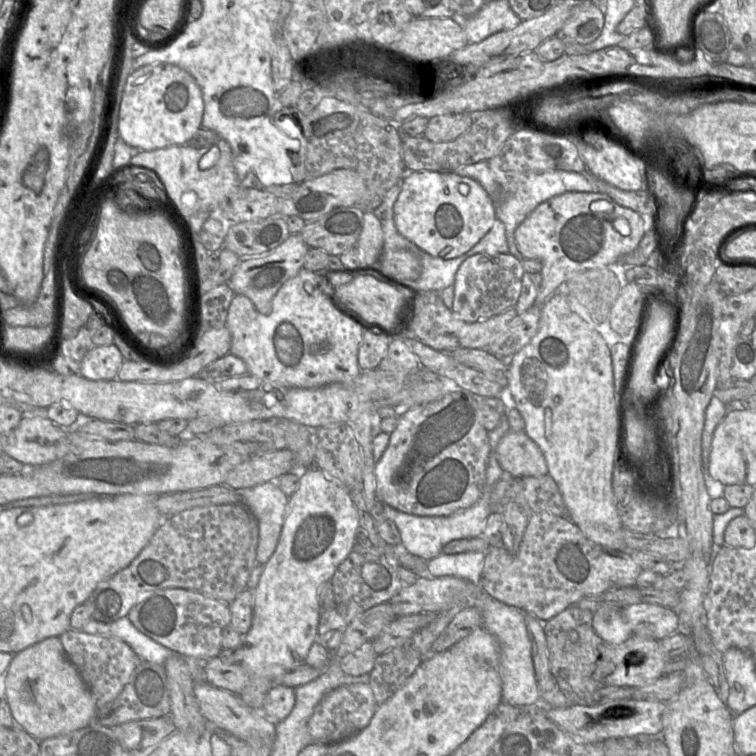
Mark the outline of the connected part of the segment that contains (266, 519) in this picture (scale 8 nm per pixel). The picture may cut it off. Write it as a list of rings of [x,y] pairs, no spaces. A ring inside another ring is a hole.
[[[265,482],[246,490],[235,491],[240,492],[240,503],[242,503],[257,519],[259,526],[259,541],[256,557],[258,564],[264,565],[273,555],[277,547],[290,497],[282,492],[277,482]]]

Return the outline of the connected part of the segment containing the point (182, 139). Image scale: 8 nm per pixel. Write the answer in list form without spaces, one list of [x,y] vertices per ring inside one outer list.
[[[152,63],[128,77],[119,110],[118,131],[128,145],[142,150],[188,144],[202,127],[203,113],[201,88],[188,71],[171,63]]]

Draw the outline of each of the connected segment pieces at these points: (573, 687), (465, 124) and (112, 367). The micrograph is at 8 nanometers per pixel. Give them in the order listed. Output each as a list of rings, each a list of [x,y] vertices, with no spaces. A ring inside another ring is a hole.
[[[572,605],[551,620],[543,622],[551,673],[557,687],[571,704],[591,705],[591,695],[600,687],[593,673],[604,642],[594,631],[592,619],[591,611]]]
[[[471,113],[434,116],[429,119],[422,136],[431,142],[449,142],[462,135],[471,124]]]
[[[113,343],[95,346],[80,362],[80,375],[89,380],[113,380],[124,362],[124,358]]]

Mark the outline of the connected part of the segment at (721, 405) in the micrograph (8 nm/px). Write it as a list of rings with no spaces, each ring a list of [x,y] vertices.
[[[713,396],[705,411],[705,422],[701,438],[701,466],[704,479],[710,477],[709,455],[711,450],[713,433],[717,425],[722,421],[728,411],[745,410],[741,401],[730,403],[722,402],[718,397]]]

